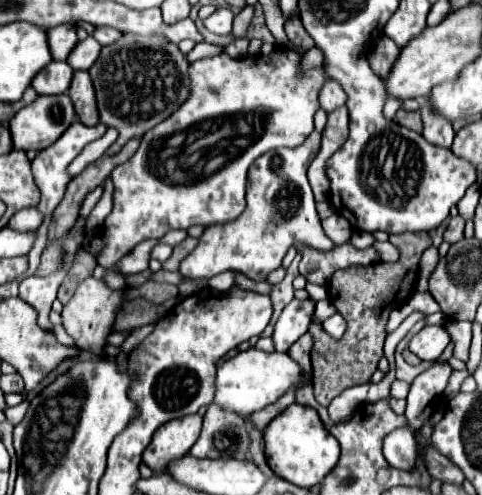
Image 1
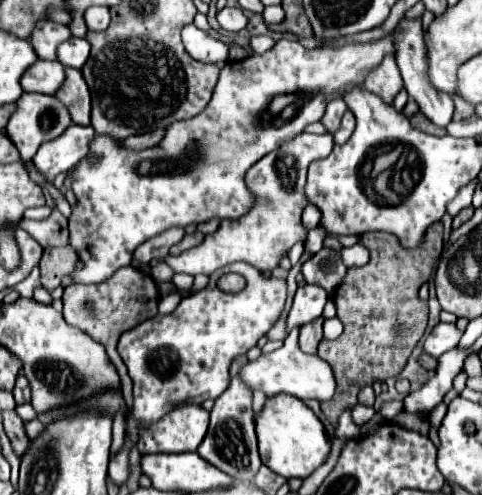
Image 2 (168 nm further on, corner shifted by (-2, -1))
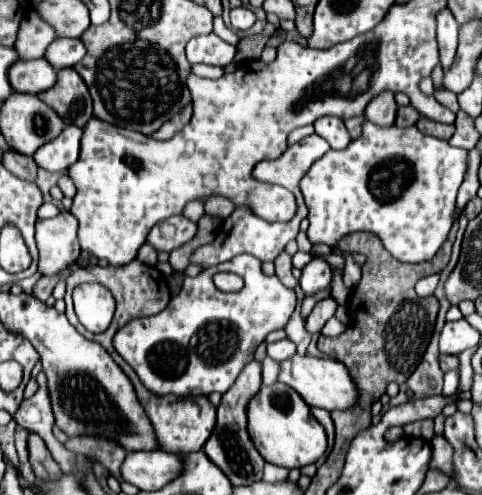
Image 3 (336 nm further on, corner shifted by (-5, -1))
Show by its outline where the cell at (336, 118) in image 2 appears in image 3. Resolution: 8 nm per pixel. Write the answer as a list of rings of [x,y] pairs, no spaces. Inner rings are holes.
[[[320,118],[314,122],[314,128],[316,128],[316,134],[326,138],[334,150],[344,150],[352,142],[352,138],[340,118]]]

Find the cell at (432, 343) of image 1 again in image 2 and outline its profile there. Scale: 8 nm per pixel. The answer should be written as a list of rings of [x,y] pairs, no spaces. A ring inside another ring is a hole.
[[[439,322],[433,332],[427,336],[425,344],[423,344],[423,350],[427,354],[431,354],[433,358],[439,358],[443,352],[455,348],[461,340],[461,332],[457,330],[455,324],[445,324],[445,322]]]

